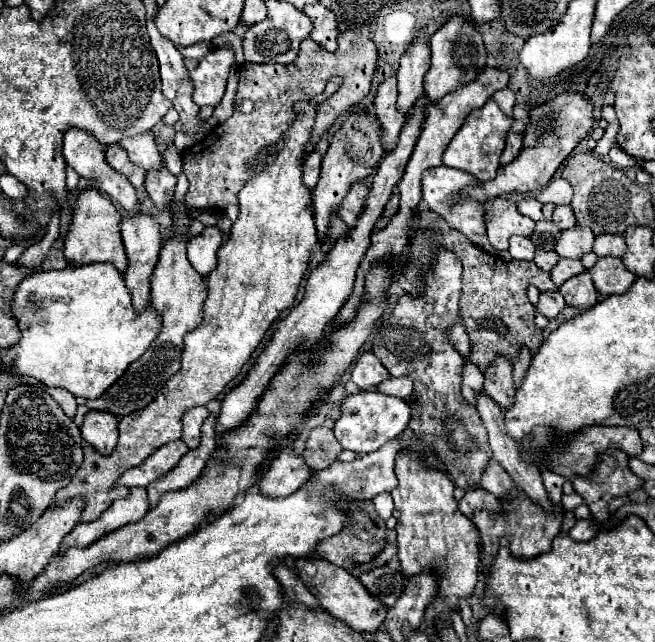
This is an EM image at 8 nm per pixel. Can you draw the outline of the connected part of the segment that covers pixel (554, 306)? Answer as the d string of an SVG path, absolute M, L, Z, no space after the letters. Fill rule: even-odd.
M548 290L548 292L542 292L542 294L540 294L538 312L542 312L544 316L556 318L556 316L564 310L564 306L566 306L564 296L562 296L558 290Z

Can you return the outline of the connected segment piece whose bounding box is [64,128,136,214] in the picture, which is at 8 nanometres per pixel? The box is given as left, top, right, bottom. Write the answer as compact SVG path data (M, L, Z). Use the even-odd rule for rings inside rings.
M68 128L66 134L64 134L64 158L82 178L86 178L90 184L94 184L94 188L100 194L104 194L104 196L112 198L114 202L122 204L122 208L130 214L136 210L136 190L134 190L134 186L130 184L130 180L124 178L124 174L120 174L120 172L116 172L108 166L106 154L104 154L104 144L100 144L90 132L86 132L82 128Z

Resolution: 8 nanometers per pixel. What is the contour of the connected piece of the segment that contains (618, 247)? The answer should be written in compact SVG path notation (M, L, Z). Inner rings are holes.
M596 236L594 254L596 256L616 256L622 258L626 252L626 244L622 236Z

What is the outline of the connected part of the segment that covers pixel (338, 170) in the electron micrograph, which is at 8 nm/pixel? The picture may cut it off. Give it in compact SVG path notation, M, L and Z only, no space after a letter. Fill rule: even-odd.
M352 110L348 118L342 122L342 126L334 132L330 140L330 148L324 154L322 160L322 172L316 188L312 190L314 194L314 220L318 228L318 236L324 238L328 232L328 224L332 218L332 210L344 200L348 188L356 180L364 180L380 162L384 156L384 148L380 142L382 136L382 126L380 122L366 110Z

